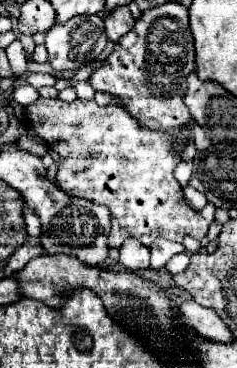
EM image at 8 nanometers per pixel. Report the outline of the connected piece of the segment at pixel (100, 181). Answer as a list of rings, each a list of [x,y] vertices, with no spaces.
[[[37,98],[25,108],[23,122],[33,130],[33,136],[47,142],[51,150],[59,154],[57,180],[69,196],[85,198],[95,204],[103,204],[111,212],[111,232],[107,236],[109,248],[121,248],[127,238],[137,238],[141,244],[151,246],[155,238],[183,242],[185,236],[197,240],[207,236],[209,222],[183,198],[183,190],[173,176],[175,166],[181,162],[181,152],[173,150],[173,140],[155,130],[141,128],[127,110],[119,106],[97,106],[95,100],[63,102],[59,98]]]

